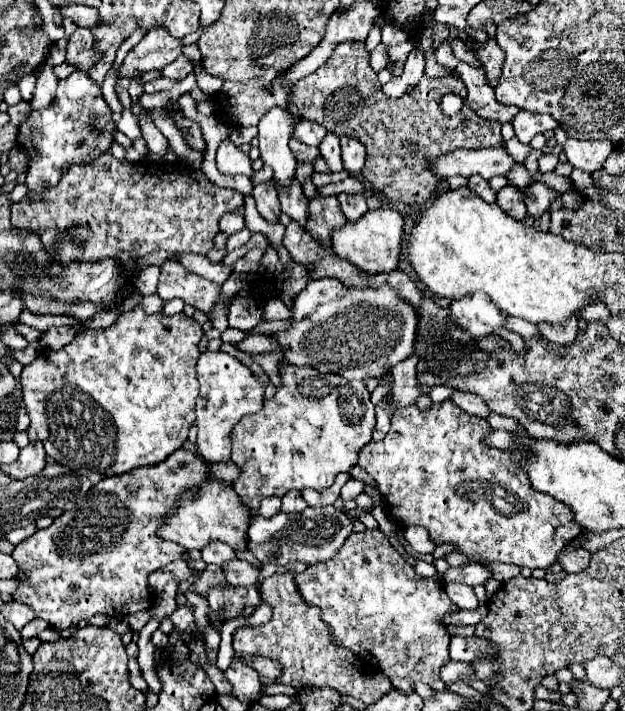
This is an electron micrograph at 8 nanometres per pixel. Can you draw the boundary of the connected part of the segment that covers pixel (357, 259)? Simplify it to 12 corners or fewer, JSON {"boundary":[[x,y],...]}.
{"boundary":[[368,210],[332,250],[368,274],[396,270],[404,218]]}

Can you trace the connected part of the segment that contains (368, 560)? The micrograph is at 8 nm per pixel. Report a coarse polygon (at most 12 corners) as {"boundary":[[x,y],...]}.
{"boundary":[[380,530],[294,576],[330,640],[400,692],[450,660],[454,612]]}

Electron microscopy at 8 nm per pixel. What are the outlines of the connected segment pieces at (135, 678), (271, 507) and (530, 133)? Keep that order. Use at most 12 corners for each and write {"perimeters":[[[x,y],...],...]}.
{"perimeters":[[[136,657],[128,661],[129,682],[137,690],[146,691]],[[266,498],[258,508],[258,514],[278,514],[280,498]],[[520,111],[512,120],[524,144],[558,124],[549,114]]]}

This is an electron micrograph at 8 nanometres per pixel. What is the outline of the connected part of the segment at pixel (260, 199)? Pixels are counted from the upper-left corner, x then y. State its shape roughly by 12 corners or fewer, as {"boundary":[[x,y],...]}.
{"boundary":[[272,182],[256,184],[252,196],[262,218],[276,224],[280,202]]}

